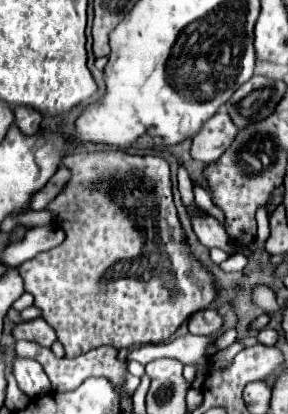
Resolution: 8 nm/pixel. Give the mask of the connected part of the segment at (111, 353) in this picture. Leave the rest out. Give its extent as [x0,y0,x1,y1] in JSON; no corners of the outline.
[16,341,126,391]

